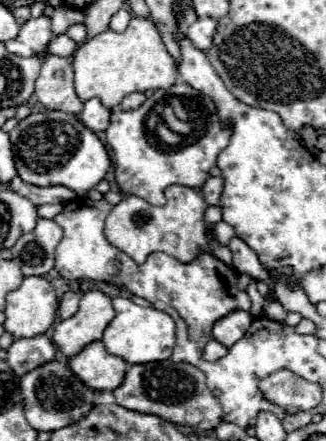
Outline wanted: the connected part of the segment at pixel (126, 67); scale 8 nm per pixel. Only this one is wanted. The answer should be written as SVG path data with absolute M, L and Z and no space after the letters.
M133 17L123 33L107 29L105 33L85 41L73 57L73 69L79 99L89 101L99 97L109 109L117 107L121 99L133 91L145 93L147 89L167 89L177 81L175 59L171 59L167 47L163 47L163 39L155 23L143 17Z

